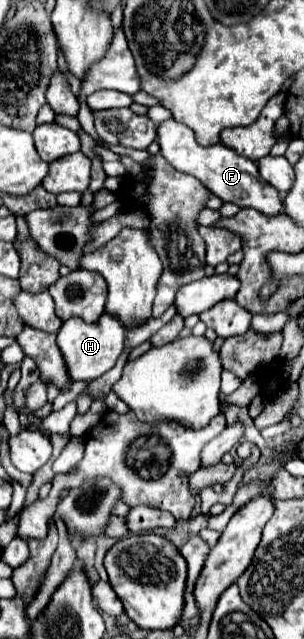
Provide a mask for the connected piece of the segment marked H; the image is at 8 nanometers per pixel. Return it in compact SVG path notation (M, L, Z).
M104 312L100 320L94 324L86 324L82 322L82 318L70 318L62 324L62 330L58 332L58 346L64 352L64 358L70 366L70 378L88 382L96 380L116 364L118 356L124 350L124 340L126 340L124 324L108 312Z

